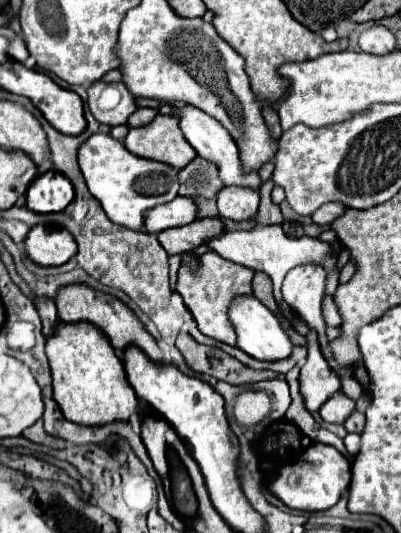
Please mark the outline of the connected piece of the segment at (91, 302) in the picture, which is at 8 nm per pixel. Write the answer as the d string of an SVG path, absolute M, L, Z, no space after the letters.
M71 284L71 286L65 286L59 290L55 304L59 310L59 318L63 318L63 322L89 322L89 324L101 328L101 332L107 336L107 340L113 348L125 350L129 346L137 346L139 350L143 350L149 356L149 360L153 360L157 364L165 362L163 352L157 346L155 338L143 328L143 324L137 320L137 316L117 298L103 294L103 292L97 292L97 290L83 286L83 284Z

